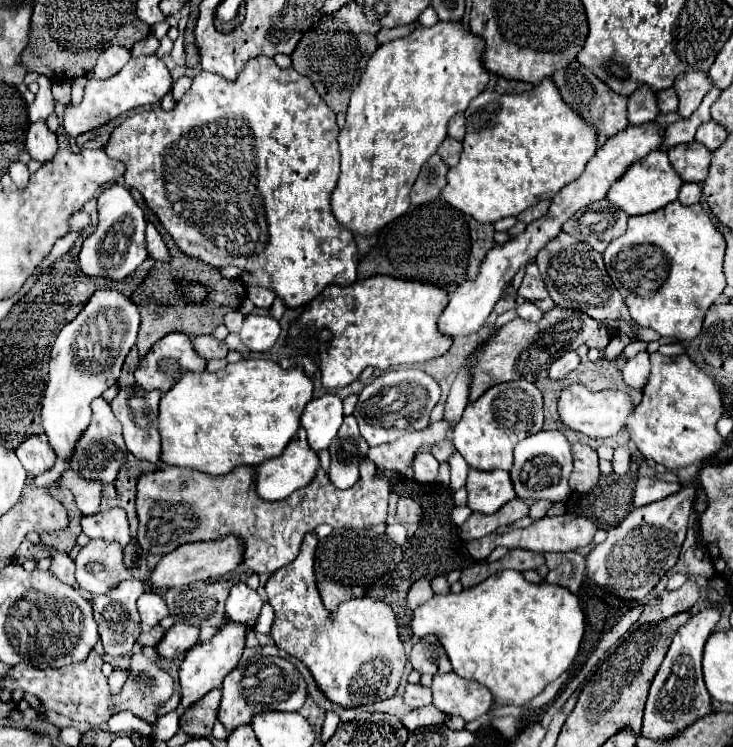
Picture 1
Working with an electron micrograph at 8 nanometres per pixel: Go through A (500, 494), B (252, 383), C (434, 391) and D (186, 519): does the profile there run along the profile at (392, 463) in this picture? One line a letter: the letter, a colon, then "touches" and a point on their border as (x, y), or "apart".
A: apart
B: apart
C: touches (398, 438)
D: touches (376, 466)

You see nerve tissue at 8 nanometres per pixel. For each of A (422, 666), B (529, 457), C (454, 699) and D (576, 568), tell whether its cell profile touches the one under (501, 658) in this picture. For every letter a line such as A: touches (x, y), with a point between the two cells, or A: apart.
A: touches (442, 647)
B: apart
C: touches (479, 682)
D: touches (562, 587)

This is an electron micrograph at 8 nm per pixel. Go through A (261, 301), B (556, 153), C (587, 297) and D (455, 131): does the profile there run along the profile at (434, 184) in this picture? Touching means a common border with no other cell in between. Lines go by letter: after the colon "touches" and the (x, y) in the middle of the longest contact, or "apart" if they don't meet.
A: apart
B: touches (445, 182)
C: apart
D: apart

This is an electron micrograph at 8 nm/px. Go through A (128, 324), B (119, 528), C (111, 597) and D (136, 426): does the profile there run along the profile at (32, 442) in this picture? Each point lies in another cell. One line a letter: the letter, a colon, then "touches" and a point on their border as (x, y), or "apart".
A: touches (50, 445)
B: apart
C: apart
D: apart

